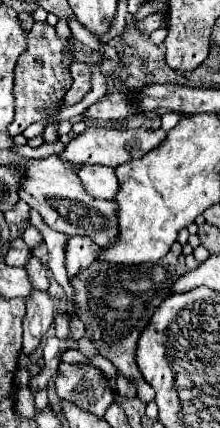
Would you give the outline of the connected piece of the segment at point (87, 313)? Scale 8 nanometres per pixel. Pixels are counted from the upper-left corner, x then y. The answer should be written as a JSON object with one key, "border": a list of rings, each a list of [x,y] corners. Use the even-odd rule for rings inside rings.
{"border":[[[175,241],[169,254],[155,262],[155,264],[135,264],[135,266],[115,266],[95,262],[89,270],[83,270],[77,278],[71,280],[75,288],[75,302],[77,302],[77,316],[85,322],[87,336],[97,344],[101,356],[109,358],[115,368],[137,384],[137,396],[143,402],[151,402],[155,398],[155,390],[143,378],[135,354],[137,342],[143,332],[143,326],[149,324],[153,312],[171,292],[177,256],[182,253],[182,246]]]}

